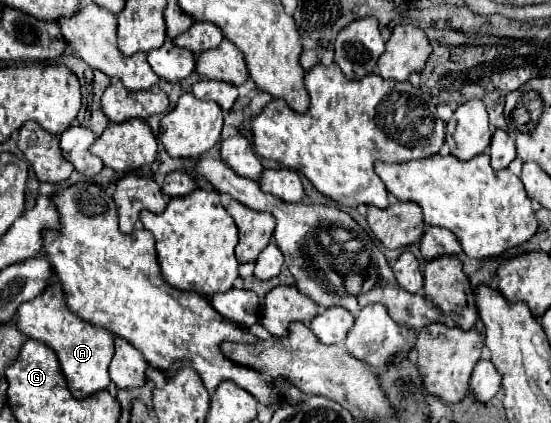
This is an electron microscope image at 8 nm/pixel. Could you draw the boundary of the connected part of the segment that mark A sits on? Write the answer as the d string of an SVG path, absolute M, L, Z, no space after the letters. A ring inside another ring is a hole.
M54 280L40 296L24 302L18 308L18 328L28 338L44 342L56 352L74 398L86 398L98 390L108 388L108 366L114 356L114 336L100 328L92 328L92 324L80 320L74 312L70 312L64 300L62 284L58 280Z

